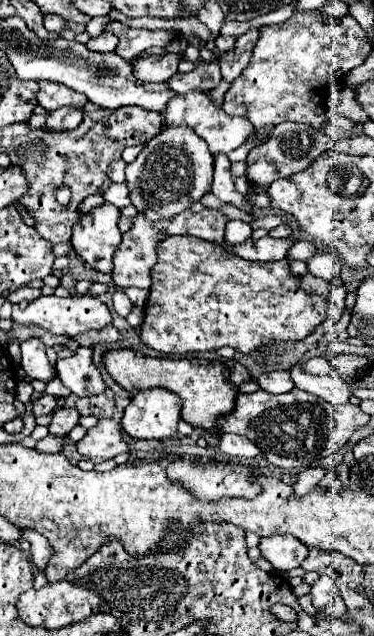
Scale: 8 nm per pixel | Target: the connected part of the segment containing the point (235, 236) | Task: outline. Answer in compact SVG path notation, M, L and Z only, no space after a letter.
M229 221L227 223L227 229L225 229L225 239L231 243L231 245L237 245L237 243L243 243L251 237L253 229L249 223L245 221Z

